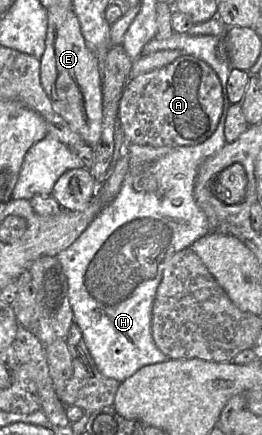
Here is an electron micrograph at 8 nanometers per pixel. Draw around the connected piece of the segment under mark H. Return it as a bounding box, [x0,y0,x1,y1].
[56,75,232,382]

